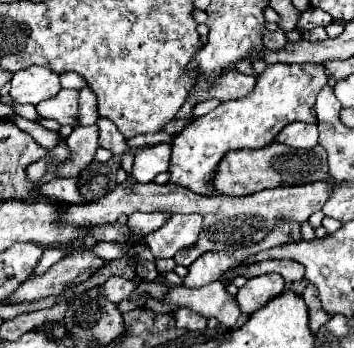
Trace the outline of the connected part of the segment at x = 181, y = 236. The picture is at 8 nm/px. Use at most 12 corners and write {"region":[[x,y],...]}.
{"region":[[172,214],[144,242],[156,258],[194,246],[200,214]]}

